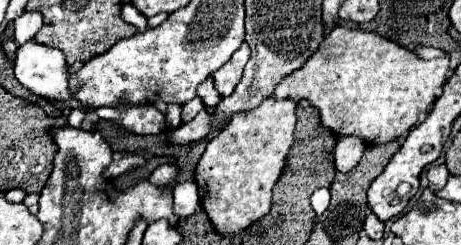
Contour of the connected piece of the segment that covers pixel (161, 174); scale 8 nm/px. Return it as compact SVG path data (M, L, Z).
M160 165L154 169L154 173L148 177L154 185L166 185L178 177L180 169L176 165Z

